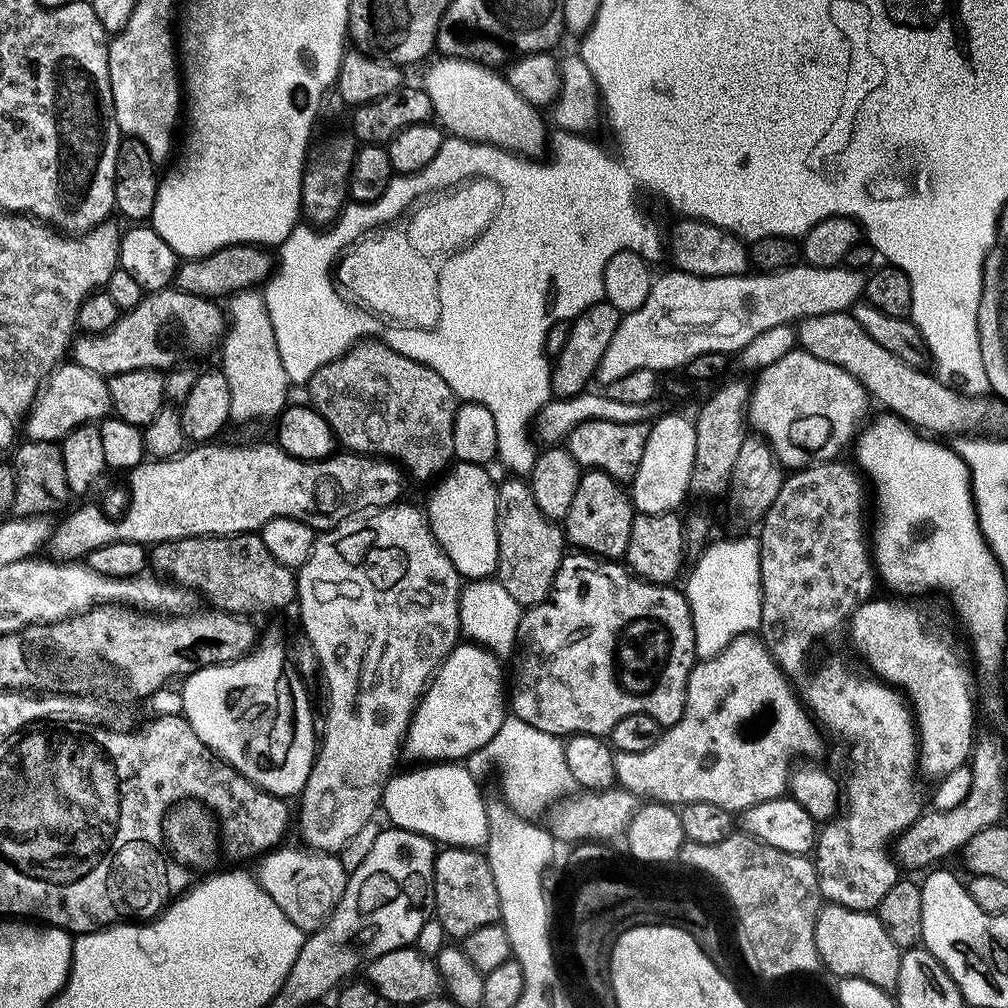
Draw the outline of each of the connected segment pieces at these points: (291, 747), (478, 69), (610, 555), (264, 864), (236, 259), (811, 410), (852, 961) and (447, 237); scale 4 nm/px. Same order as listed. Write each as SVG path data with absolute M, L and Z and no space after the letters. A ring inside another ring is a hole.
M276 636L263 637L262 642L257 643L255 648L240 660L230 662L229 664L220 664L210 666L209 668L198 669L192 672L183 681L184 688L180 692L180 697L184 703L183 717L190 722L190 726L194 730L194 734L198 734L198 738L202 738L202 742L206 746L210 746L210 750L215 752L217 756L223 758L226 763L235 768L241 776L244 776L250 782L254 782L258 787L264 788L272 796L281 798L296 798L304 791L306 786L306 778L310 778L310 770L312 764L316 760L318 751L318 724L312 721L312 704L308 701L308 692L304 689L304 684L300 681L300 676L296 673L294 665L288 661L288 656L284 653L284 648L280 645L280 640Z
M436 58L433 59L431 63L427 65L427 67L428 66L428 73L426 73L424 76L422 87L426 94L429 95L435 119L449 137L455 138L457 140L477 140L479 144L493 144L495 148L505 148L506 151L514 152L517 156L527 156L529 158L539 157L538 154L543 150L543 148L545 151L546 136L544 140L544 120L542 117L540 117L543 115L541 115L537 109L533 108L530 102L526 102L522 98L522 94L518 94L518 90L514 90L514 86L510 86L510 82L507 78L501 75L501 73L500 76L498 73L496 73L499 71L493 70L491 67L482 64L477 64L474 60L465 60L463 58Z
M590 468L581 471L570 514L566 514L562 527L567 543L573 549L620 562L624 560L626 546L630 546L630 526L634 526L637 514L629 489L621 481L602 470Z
M277 846L259 857L260 869L254 872L255 879L260 881L260 888L266 890L266 894L270 894L270 898L274 898L278 910L282 910L282 914L286 914L286 918L290 918L290 922L294 922L294 926L298 926L305 934L317 932L342 898L350 873L342 866L339 855L317 852L307 846L284 847Z
M231 244L205 256L185 259L176 271L175 287L186 294L217 302L247 288L259 289L274 271L274 256L259 244Z
M797 350L786 354L786 358L778 358L774 366L763 368L755 380L748 397L748 423L753 433L768 441L785 469L808 468L812 464L837 459L840 451L855 441L858 430L863 429L869 419L870 397L858 378L842 370L842 366L834 366L834 362L822 362L809 352Z
M825 903L814 926L814 942L818 946L821 965L829 968L836 978L866 978L866 982L874 982L874 986L882 986L882 990L895 993L902 950L890 939L890 934L886 934L886 926L882 926L875 912Z
M469 180L463 186L433 197L432 205L421 203L414 211L416 218L412 222L412 240L414 246L426 254L446 252L467 247L475 242L492 224L492 219L500 212L504 199L499 184L493 180Z

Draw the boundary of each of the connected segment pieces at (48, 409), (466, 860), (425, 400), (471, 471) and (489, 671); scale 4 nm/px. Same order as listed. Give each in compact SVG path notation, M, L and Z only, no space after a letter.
M64 362L44 381L22 428L27 439L59 442L74 429L83 428L86 424L96 424L105 419L109 415L111 406L110 390L105 377L94 374L94 370L86 370L86 366Z
M441 847L434 862L434 918L442 922L445 937L462 938L466 934L479 930L481 926L501 923L500 899L498 898L498 882L494 882L494 870L490 870L490 862L483 851L475 848Z
M383 339L353 343L351 350L308 379L306 391L311 407L326 418L349 452L399 462L416 480L439 477L453 463L458 401L451 386L442 374L398 354Z
M459 461L455 463L436 483L436 489L428 496L426 515L434 538L442 551L448 555L456 572L467 581L489 579L496 570L498 560L497 544L497 500L496 484L488 470L479 464Z
M471 642L457 643L456 647L452 649L451 654L444 659L443 664L440 665L440 669L437 670L435 676L432 677L425 693L420 697L420 703L416 705L416 712L412 716L412 721L408 727L408 733L404 736L404 747L402 749L403 755L409 756L410 759L416 760L412 762L460 762L464 757L472 754L479 753L481 749L490 742L491 738L494 738L494 734L501 729L502 722L507 720L508 717L508 694L506 691L506 678L502 676L502 668L500 666L501 661L499 657L493 655L491 651L485 648L483 645L477 645Z

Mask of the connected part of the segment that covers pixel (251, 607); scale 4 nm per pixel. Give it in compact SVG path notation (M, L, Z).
M240 532L237 536L191 536L167 540L151 545L150 568L157 577L185 590L205 596L209 605L229 614L252 614L248 612L272 612L275 608L288 608L297 603L296 572L288 568L270 550L266 550L263 535L255 532Z

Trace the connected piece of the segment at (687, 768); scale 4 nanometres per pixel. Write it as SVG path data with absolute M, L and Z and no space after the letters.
M749 634L735 637L722 651L714 654L708 659L701 659L690 670L690 678L686 682L686 702L684 713L678 723L665 727L660 733L658 742L650 750L643 754L626 754L616 752L614 758L614 770L616 771L616 782L619 787L633 792L637 798L643 798L648 802L659 802L673 806L683 806L690 802L714 802L714 806L722 806L733 814L743 814L748 808L753 808L758 802L773 800L785 795L789 791L790 769L795 756L800 758L816 758L820 752L821 729L815 720L812 719L807 708L800 703L800 697L792 690L792 685L784 676L784 671L776 664L776 659L768 652L768 648L759 635Z

